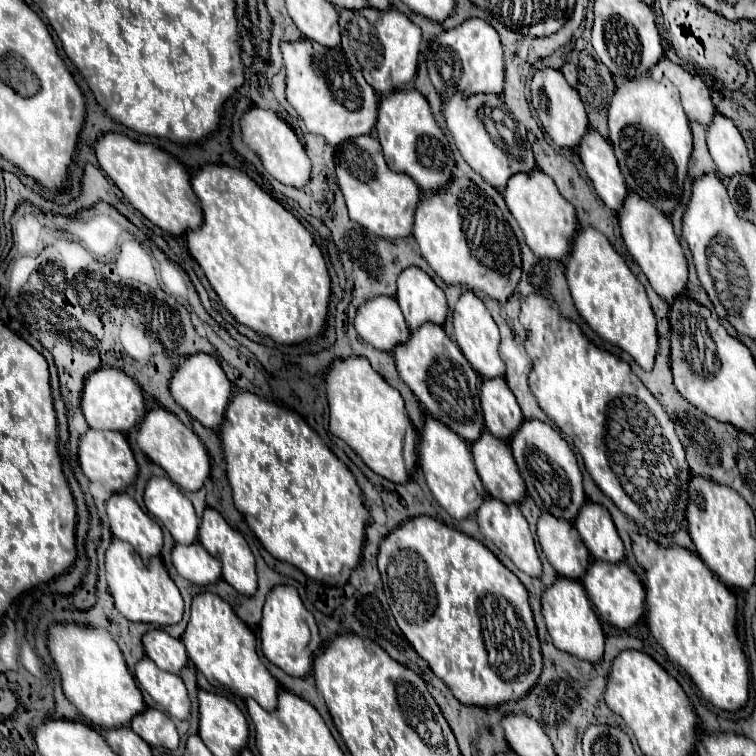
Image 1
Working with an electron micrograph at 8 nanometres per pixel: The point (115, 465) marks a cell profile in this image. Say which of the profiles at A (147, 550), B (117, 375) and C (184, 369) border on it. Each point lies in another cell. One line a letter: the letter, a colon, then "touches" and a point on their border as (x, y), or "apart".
A: touches (120, 492)
B: touches (110, 430)
C: apart

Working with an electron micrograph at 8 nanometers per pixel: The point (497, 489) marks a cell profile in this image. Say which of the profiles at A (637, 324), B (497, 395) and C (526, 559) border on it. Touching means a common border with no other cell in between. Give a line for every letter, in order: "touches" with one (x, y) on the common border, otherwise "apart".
A: apart
B: touches (496, 438)
C: touches (502, 501)

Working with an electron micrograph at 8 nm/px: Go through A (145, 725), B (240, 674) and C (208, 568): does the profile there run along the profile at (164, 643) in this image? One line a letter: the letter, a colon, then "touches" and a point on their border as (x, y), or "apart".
A: apart
B: touches (185, 649)
C: apart

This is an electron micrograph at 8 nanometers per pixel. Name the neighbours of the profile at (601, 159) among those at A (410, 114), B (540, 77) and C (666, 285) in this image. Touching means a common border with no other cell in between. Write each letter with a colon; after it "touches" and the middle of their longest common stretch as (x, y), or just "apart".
A: apart
B: touches (582, 137)
C: touches (622, 205)

